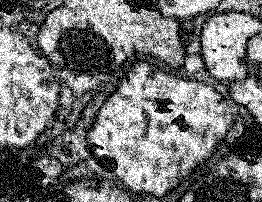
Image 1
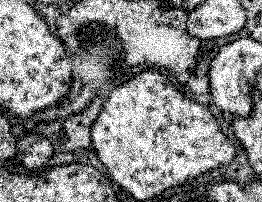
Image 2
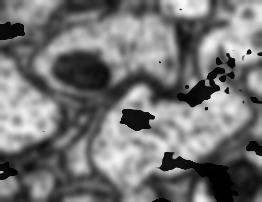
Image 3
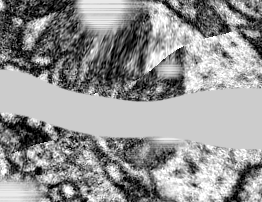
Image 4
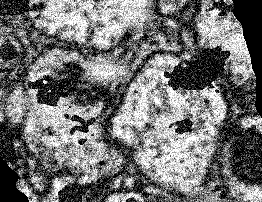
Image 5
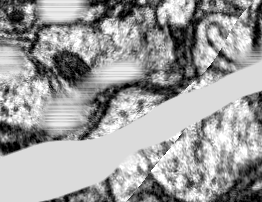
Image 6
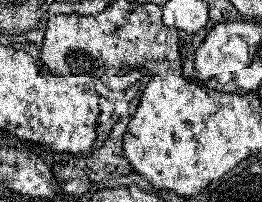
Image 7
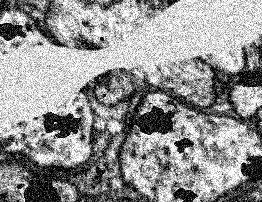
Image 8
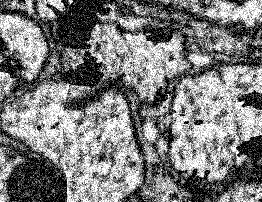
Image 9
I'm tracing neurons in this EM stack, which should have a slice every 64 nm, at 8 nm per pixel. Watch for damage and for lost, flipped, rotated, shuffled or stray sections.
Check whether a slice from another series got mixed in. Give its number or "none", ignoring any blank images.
4

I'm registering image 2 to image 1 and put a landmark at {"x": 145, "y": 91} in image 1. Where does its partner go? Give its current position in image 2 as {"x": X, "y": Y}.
{"x": 145, "y": 97}

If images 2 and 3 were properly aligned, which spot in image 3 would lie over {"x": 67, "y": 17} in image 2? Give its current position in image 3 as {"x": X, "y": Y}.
{"x": 38, "y": 52}

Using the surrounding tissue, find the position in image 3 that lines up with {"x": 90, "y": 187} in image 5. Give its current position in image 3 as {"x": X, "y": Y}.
{"x": 181, "y": 32}

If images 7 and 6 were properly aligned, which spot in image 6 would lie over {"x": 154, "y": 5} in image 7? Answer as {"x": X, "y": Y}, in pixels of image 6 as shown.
{"x": 152, "y": 8}

